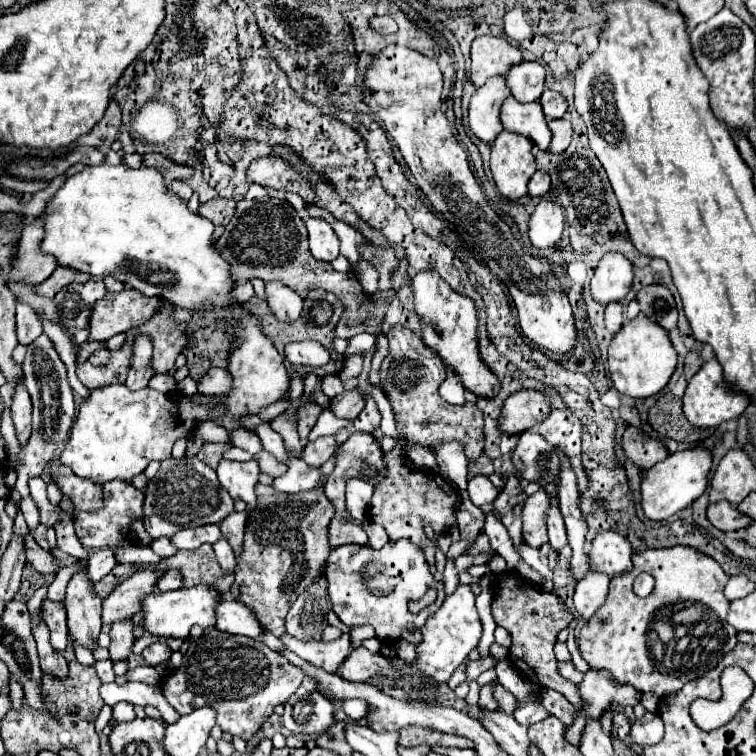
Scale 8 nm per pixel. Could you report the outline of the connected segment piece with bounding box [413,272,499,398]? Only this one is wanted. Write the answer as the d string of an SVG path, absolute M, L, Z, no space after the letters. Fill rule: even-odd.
M419 272L413 278L415 310L423 318L423 342L435 350L447 366L451 366L463 380L465 388L481 398L495 396L499 382L491 370L481 362L477 350L477 312L473 300L453 292L437 272ZM433 326L433 330L431 330Z

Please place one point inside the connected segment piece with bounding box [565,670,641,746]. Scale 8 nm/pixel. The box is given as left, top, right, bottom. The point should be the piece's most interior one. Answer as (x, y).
(599, 691)

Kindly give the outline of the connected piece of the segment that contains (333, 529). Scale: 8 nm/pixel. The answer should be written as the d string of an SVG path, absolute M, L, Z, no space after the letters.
M333 518L329 524L329 544L331 548L337 548L341 544L367 544L367 534L359 524L345 522L341 518Z

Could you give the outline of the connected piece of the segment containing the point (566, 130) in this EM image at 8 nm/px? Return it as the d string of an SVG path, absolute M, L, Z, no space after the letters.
M561 118L561 120L551 120L551 122L549 122L549 130L551 130L551 134L553 134L549 152L553 152L553 154L565 152L567 146L569 146L569 142L571 142L571 134L573 134L571 122L567 122L567 120L563 120L563 118Z

